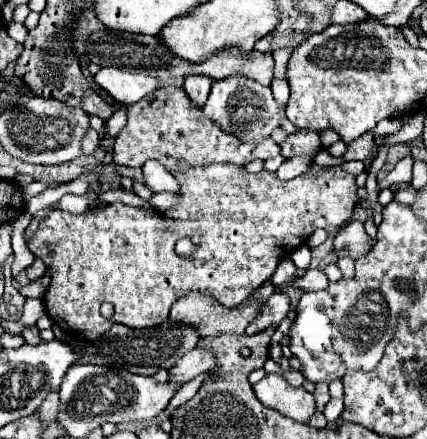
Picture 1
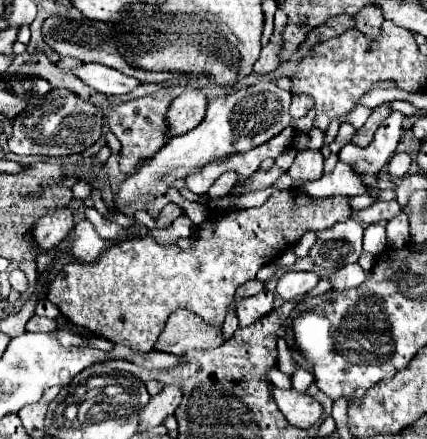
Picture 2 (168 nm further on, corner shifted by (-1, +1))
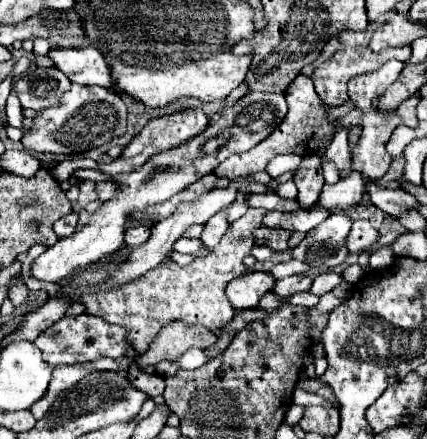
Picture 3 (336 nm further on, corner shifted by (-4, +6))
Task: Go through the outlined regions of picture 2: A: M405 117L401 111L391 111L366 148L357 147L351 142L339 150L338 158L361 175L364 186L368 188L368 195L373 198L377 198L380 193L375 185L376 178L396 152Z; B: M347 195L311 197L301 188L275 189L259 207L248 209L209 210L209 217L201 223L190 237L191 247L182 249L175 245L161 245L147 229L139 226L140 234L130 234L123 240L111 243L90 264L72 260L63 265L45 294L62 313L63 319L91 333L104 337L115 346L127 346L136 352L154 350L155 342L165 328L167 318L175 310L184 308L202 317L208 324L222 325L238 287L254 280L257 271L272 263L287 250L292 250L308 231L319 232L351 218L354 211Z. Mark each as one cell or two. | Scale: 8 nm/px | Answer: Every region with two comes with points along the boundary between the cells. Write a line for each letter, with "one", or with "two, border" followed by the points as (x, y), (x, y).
A: one
B: one

